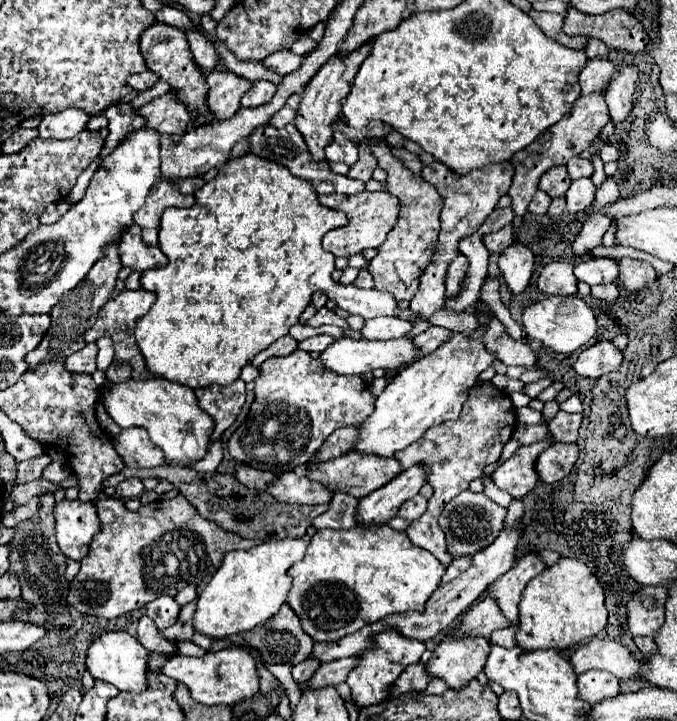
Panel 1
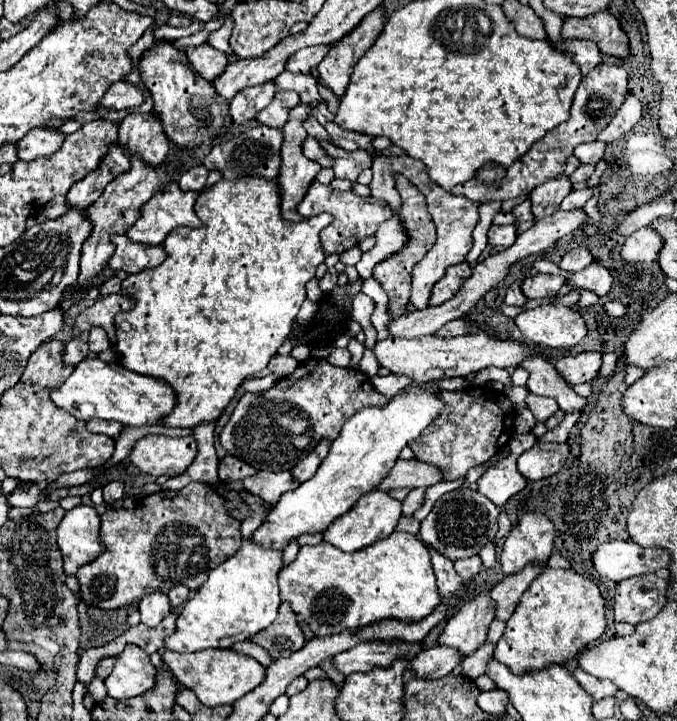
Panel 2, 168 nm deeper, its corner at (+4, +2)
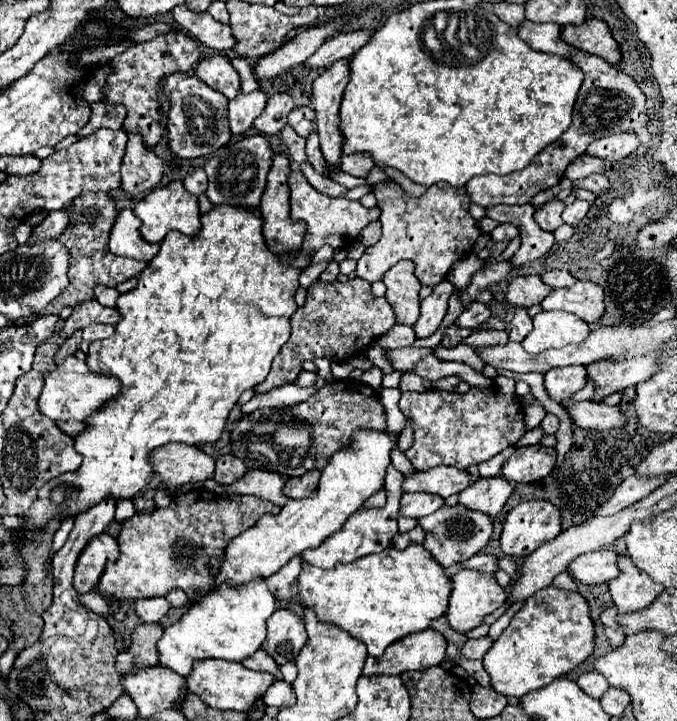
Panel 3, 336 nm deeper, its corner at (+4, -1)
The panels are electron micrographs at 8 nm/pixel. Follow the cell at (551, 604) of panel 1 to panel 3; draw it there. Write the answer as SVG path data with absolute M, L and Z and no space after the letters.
M548 585L524 601L522 609L512 617L510 625L502 631L482 661L492 679L492 689L506 697L520 699L578 667L594 651L594 643L596 633L594 621L590 619L588 599L578 591L564 591Z

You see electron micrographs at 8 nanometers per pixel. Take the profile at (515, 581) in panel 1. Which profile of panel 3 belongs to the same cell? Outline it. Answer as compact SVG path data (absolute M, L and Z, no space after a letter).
M526 501L508 513L500 547L504 555L528 557L560 531L560 513L550 501Z

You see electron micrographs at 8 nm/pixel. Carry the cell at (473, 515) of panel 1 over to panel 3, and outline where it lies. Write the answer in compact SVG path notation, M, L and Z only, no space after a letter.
M456 503L452 507L444 505L438 511L434 511L432 515L422 517L420 527L426 533L426 539L424 539L422 545L432 553L432 557L442 567L458 565L462 561L470 559L472 555L476 555L478 551L482 551L486 547L486 543L490 541L492 531L494 531L490 515L486 515L482 511L476 511L476 509L468 509L466 505L460 505L460 503Z

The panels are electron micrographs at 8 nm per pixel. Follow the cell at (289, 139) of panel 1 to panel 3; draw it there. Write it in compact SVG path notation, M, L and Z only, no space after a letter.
M250 135L238 143L230 143L216 151L204 165L208 175L206 195L214 205L240 205L240 207L258 207L264 193L266 175L272 167L272 149L264 135Z

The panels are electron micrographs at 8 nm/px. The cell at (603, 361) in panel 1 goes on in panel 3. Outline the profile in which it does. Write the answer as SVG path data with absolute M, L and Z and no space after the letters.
M584 365L556 367L544 375L544 385L554 401L564 401L580 391L588 381L588 371Z

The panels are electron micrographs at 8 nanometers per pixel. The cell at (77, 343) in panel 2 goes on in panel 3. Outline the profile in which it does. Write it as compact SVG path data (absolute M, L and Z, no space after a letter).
M74 333L72 337L68 337L68 339L62 343L60 351L56 353L54 361L56 361L56 363L62 363L68 355L74 355L74 353L80 349L80 343L82 343L82 333Z

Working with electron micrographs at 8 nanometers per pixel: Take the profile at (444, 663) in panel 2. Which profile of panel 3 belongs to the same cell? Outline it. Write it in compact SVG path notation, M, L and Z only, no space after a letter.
M490 637L468 639L468 641L464 643L464 647L460 649L460 655L462 655L464 659L482 659L490 647L492 647L492 639L490 639Z

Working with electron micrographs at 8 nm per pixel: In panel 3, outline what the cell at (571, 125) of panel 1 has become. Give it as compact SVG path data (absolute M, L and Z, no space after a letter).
M580 51L580 57L576 57L574 63L582 69L584 83L578 91L578 99L576 99L574 115L572 115L572 125L560 135L558 141L554 141L546 149L542 149L530 161L530 165L524 167L522 171L514 171L514 173L502 175L502 177L500 175L482 175L482 177L470 179L466 185L466 193L470 197L470 203L480 205L484 209L490 209L500 203L506 203L506 205L528 203L532 195L558 185L560 179L564 177L568 163L572 163L578 155L582 155L592 141L596 141L604 135L632 129L638 133L642 143L650 141L650 133L646 129L646 119L648 119L646 117L646 97L640 91L640 87L636 85L636 81L630 75L618 71L614 65L610 65L602 57L588 55L584 51Z

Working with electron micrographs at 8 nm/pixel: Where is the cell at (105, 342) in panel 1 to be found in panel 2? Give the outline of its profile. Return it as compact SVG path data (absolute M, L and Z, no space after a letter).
M90 328L90 332L88 332L88 344L90 344L90 350L96 352L96 354L106 350L106 348L110 348L110 340L108 340L104 328Z

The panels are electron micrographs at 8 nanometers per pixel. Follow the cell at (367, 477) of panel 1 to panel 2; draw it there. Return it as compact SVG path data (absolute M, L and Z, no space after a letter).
M398 460L390 474L382 480L382 490L392 488L428 488L442 482L438 466L424 464L420 460Z

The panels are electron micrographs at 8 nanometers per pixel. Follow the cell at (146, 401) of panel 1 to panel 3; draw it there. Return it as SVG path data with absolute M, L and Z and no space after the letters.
M76 355L68 357L62 365L56 365L56 371L46 373L44 391L40 395L40 411L54 421L86 421L92 413L100 411L108 401L118 397L122 391L122 383L112 375L94 373L82 359Z

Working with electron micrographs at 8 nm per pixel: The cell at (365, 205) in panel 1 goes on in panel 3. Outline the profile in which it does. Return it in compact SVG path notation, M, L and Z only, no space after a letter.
M294 171L290 173L290 217L292 219L304 219L306 221L306 237L302 243L302 249L308 249L308 253L316 253L320 247L330 245L332 249L348 249L352 247L358 237L360 231L370 223L380 219L380 209L372 207L366 209L360 205L360 201L350 201L346 197L328 197L320 191L316 191L306 177L302 175L302 171Z

